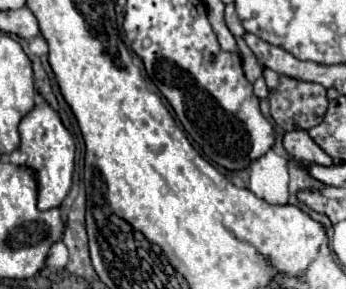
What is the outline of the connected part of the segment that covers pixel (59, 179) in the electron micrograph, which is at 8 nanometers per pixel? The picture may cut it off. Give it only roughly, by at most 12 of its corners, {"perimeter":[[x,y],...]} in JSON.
{"perimeter":[[47,101],[21,119],[19,149],[39,185],[37,207],[59,207],[75,141]]}

